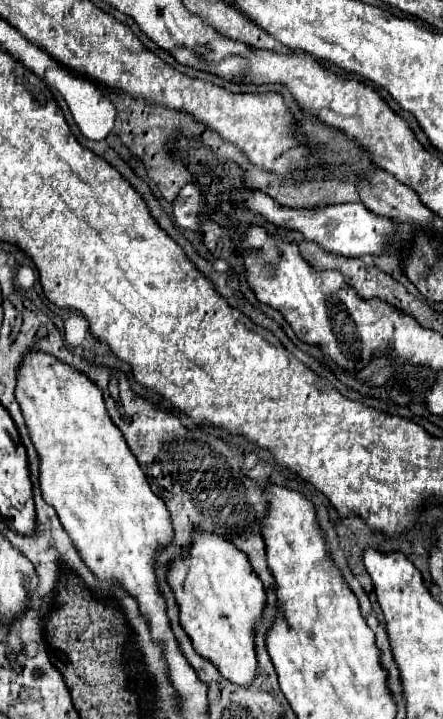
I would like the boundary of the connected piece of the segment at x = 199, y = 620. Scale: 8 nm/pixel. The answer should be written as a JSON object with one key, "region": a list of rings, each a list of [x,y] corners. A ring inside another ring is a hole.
{"region":[[[198,529],[194,531],[192,537],[194,537],[192,549],[178,555],[172,561],[172,567],[168,571],[168,583],[172,585],[178,607],[180,607],[180,625],[192,639],[194,649],[202,657],[210,659],[220,669],[224,679],[240,687],[250,687],[256,679],[256,669],[258,669],[254,635],[256,635],[258,623],[264,619],[264,607],[266,607],[264,587],[258,575],[252,571],[248,557],[242,551],[238,551],[232,543],[228,543],[224,537],[216,533],[204,533]]]}

